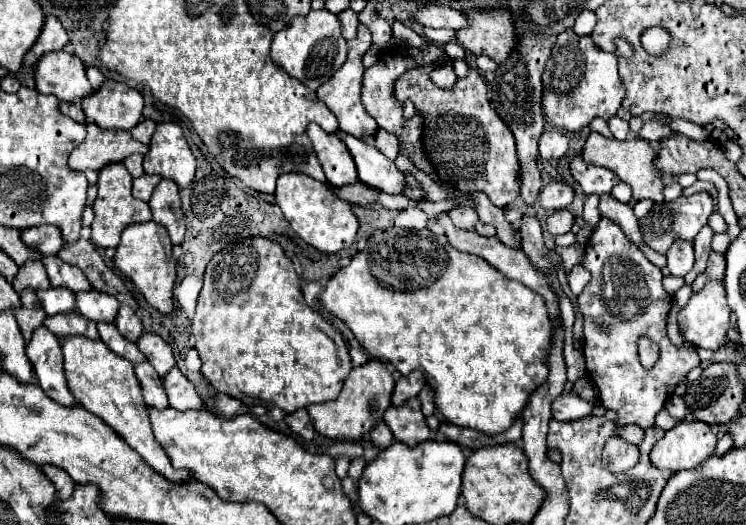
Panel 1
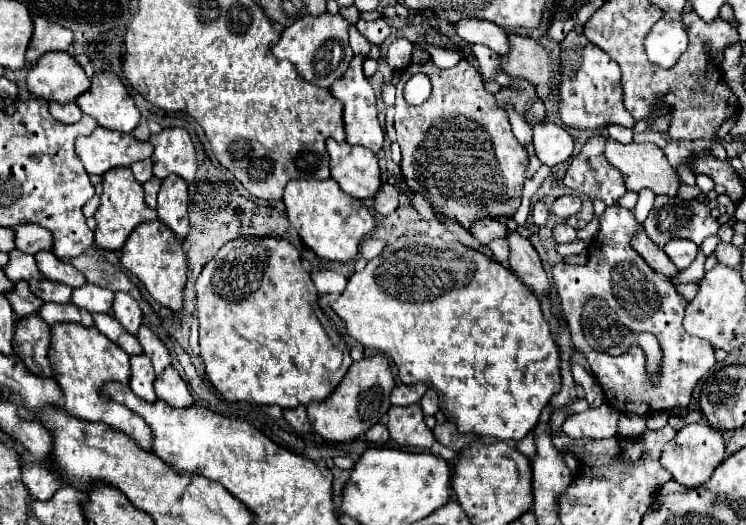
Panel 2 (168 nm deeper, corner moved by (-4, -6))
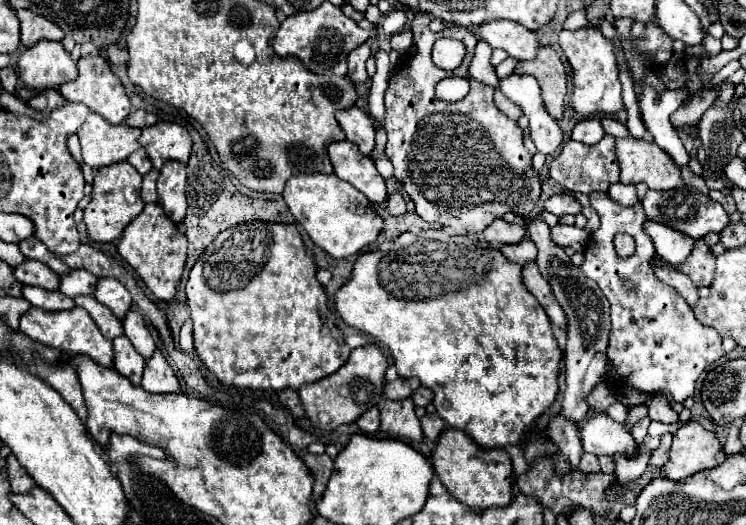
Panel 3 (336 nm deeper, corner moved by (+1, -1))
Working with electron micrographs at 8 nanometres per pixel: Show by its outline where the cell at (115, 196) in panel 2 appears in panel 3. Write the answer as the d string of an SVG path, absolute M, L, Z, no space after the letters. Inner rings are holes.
M128 162L110 164L96 172L92 202L84 208L84 222L88 226L90 240L112 242L122 236L122 230L126 228L126 224L134 220L144 208L144 202L140 198L140 184L142 184L142 176Z

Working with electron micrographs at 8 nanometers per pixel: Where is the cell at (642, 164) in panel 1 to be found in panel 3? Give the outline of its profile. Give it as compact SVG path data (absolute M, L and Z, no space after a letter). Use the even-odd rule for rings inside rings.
M618 138L616 156L620 162L620 182L638 184L644 182L654 190L680 188L680 168L672 158L654 142L638 138Z

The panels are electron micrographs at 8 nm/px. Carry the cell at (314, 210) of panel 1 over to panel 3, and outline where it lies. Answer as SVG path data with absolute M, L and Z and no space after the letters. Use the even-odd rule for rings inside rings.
M334 174L292 176L282 192L292 216L308 232L310 240L334 258L350 258L372 244L382 230L382 218L374 204L352 184Z

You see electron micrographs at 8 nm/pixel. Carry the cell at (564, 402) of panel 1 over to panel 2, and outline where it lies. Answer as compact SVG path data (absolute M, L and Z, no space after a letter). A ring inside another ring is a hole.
M603 403L597 409L587 409L583 413L577 413L569 417L563 423L563 433L573 439L589 439L589 441L599 441L599 439L611 439L617 437L617 421L619 421L619 411L613 409L611 405Z

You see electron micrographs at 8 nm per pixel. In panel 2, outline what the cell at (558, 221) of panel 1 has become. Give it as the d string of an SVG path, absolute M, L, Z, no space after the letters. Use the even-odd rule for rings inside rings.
M559 223L553 227L553 239L557 243L573 243L577 239L577 231L567 223Z

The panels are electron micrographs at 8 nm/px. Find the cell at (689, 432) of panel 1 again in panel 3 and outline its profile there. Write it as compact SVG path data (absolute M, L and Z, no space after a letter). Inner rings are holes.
M688 422L674 434L668 462L662 470L670 480L682 482L702 470L718 466L716 456L720 450L722 446L714 432L708 432L698 422Z

